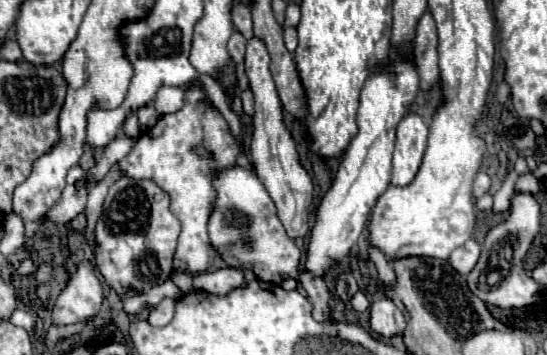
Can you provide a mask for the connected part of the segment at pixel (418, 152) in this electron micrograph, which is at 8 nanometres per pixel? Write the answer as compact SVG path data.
M407 114L397 126L397 140L393 152L393 178L391 184L407 186L419 166L427 148L427 126L419 114Z

